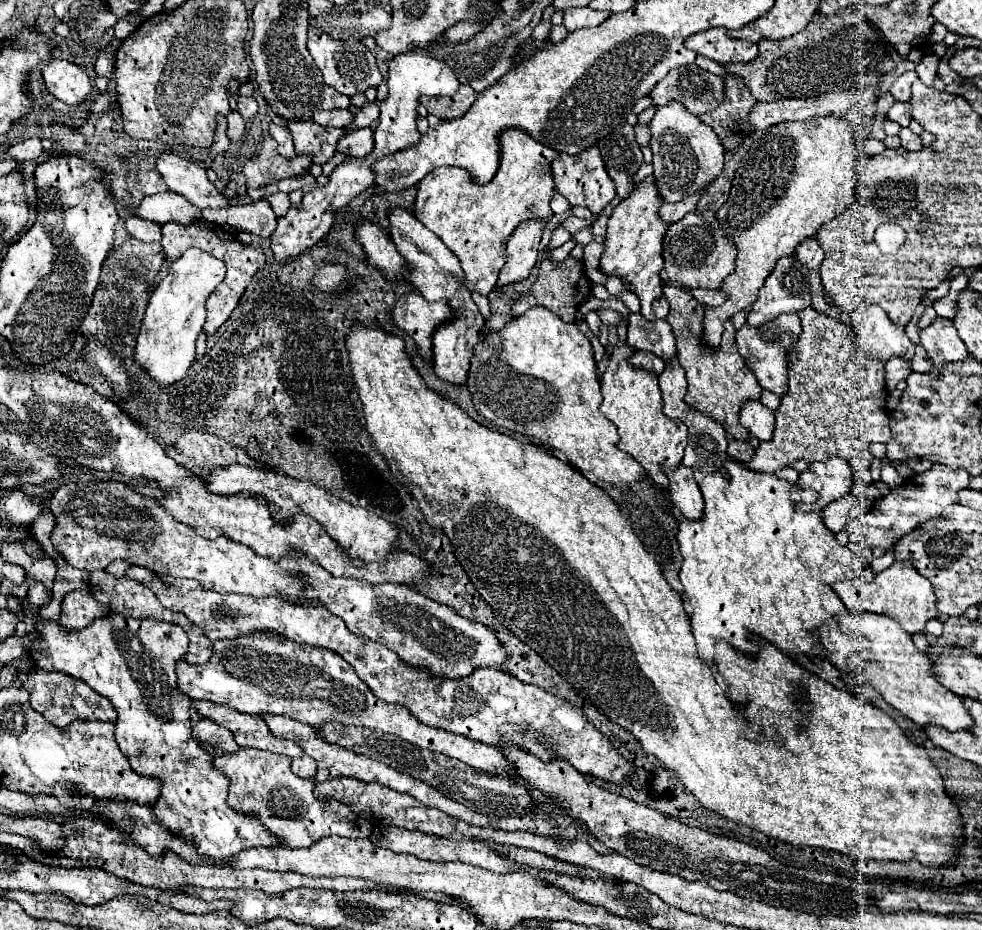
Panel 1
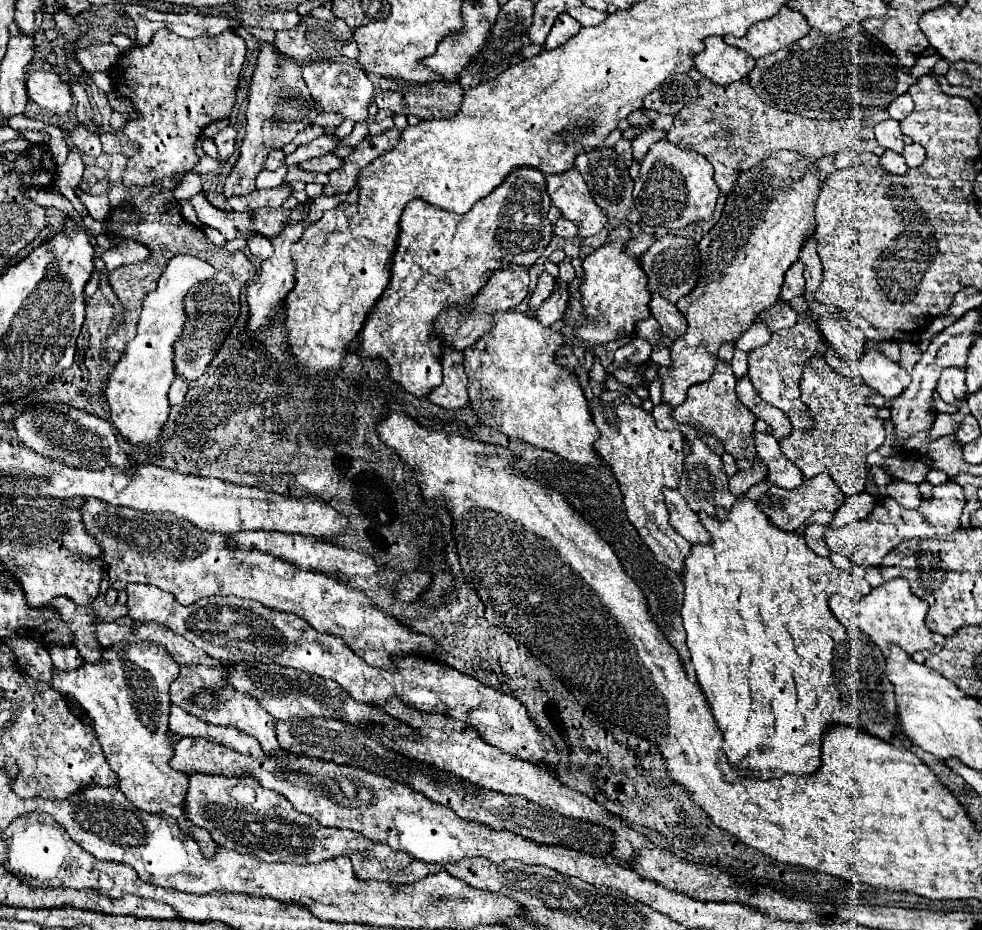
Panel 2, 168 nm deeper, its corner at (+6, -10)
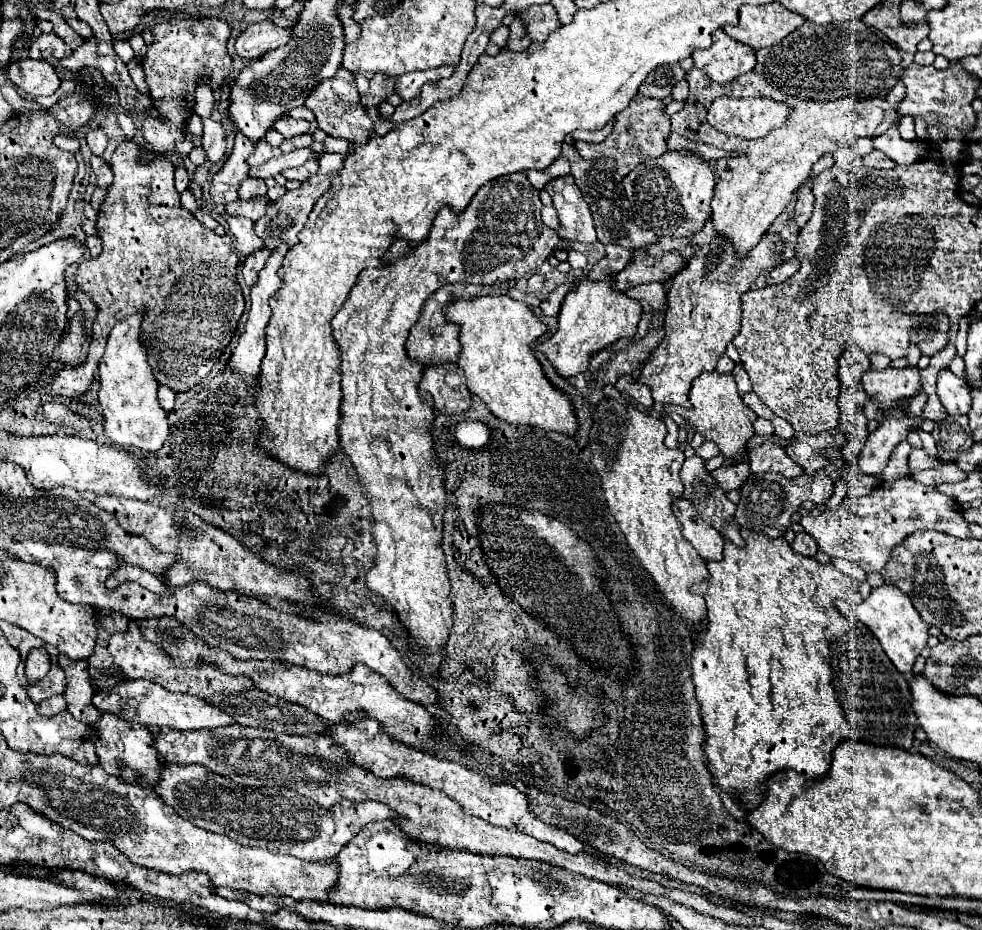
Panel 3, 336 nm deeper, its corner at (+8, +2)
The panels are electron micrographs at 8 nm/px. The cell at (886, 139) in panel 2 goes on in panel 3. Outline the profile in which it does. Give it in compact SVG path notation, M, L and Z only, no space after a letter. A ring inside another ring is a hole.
M898 124L894 128L890 128L886 134L874 138L874 150L884 152L884 156L894 160L896 164L912 164L912 162L928 156L926 144L912 144L912 142L906 142L900 138Z

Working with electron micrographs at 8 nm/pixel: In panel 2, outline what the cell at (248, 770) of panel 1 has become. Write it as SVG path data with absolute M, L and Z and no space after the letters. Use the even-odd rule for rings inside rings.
M190 776L186 814L192 824L206 828L220 846L240 854L252 854L264 862L322 862L368 850L374 844L370 838L360 836L360 832L320 826L314 818L300 814L282 794L266 790L258 780L250 778Z

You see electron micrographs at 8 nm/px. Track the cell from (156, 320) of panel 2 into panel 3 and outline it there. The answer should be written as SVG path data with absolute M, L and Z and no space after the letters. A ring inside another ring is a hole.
M140 312L132 314L128 320L120 320L110 336L100 364L100 390L98 404L104 416L104 434L118 446L140 448L142 452L158 452L168 438L168 418L162 406L158 404L156 390L158 382L154 380L152 368L148 366L148 354L138 342L140 332Z

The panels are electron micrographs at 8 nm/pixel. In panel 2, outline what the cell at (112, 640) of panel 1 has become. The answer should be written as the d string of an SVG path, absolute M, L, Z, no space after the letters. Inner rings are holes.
M138 642L138 644L114 644L110 648L102 648L102 658L100 662L84 662L80 668L72 672L58 672L54 668L54 676L50 680L50 686L58 690L64 696L72 696L84 712L94 720L94 730L98 734L98 742L104 750L104 756L110 764L110 768L118 774L120 778L120 790L130 798L138 808L154 814L166 814L182 826L182 832L192 836L202 854L206 858L214 858L216 850L220 848L214 844L210 832L202 828L194 828L190 820L186 820L186 788L188 788L188 776L186 772L178 772L170 768L170 756L174 756L174 748L170 742L170 732L168 732L168 718L170 718L170 684L174 678L178 678L178 664L170 656L166 656L166 650L160 644L154 642Z

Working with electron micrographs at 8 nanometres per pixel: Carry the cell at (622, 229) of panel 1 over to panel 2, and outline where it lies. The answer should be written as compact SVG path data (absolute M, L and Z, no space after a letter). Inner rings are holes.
M616 226L610 230L606 244L594 250L590 256L584 258L584 284L578 288L582 294L582 304L586 318L590 320L588 326L578 326L576 336L586 344L602 344L616 338L622 338L628 332L634 332L634 324L650 316L650 292L646 288L646 274L638 264L640 258L630 256L626 252L626 244L630 242L632 232L628 226Z

